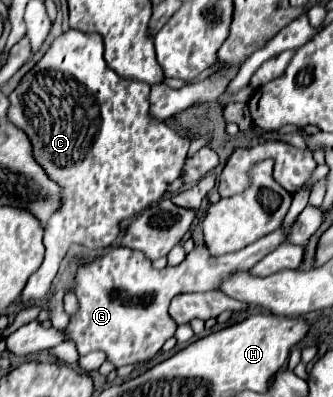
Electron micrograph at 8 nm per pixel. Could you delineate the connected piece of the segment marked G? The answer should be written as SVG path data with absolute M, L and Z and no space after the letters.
M274 230L244 250L218 258L210 256L206 247L195 246L180 266L166 266L162 270L152 268L144 254L128 248L116 248L92 258L76 270L74 294L78 298L78 312L70 316L70 322L64 328L64 340L74 342L78 354L102 350L106 360L116 368L146 362L176 332L174 320L168 316L168 306L174 296L214 290L214 282L218 282L222 274L250 270L270 254L278 242L282 242L282 230Z

